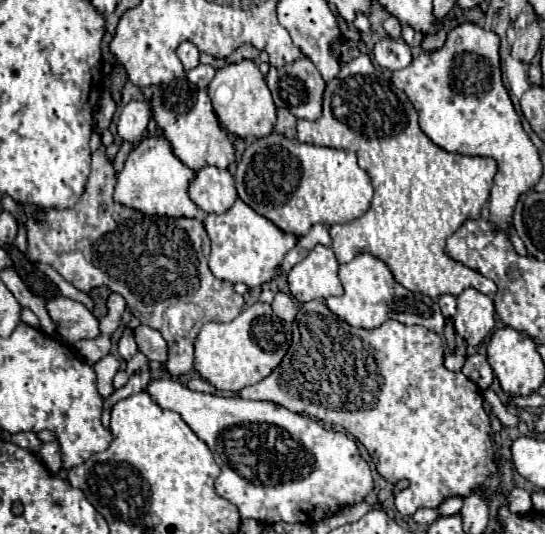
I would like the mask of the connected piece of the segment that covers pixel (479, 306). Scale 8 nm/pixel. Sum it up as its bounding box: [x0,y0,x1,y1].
[453,288,496,346]

